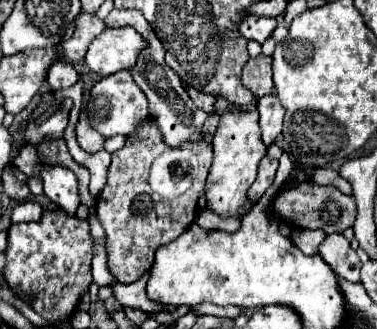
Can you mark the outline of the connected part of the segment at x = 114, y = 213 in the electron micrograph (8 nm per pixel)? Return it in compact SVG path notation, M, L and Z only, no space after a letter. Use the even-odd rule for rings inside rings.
M153 118L141 122L135 132L127 136L123 150L113 154L107 184L97 196L97 218L107 232L107 268L117 282L137 282L151 268L155 250L183 234L183 230L195 222L197 200L205 194L207 170L201 168L197 180L185 194L173 200L159 196L149 184L149 168L153 158L163 154L165 148L167 144L157 122Z

